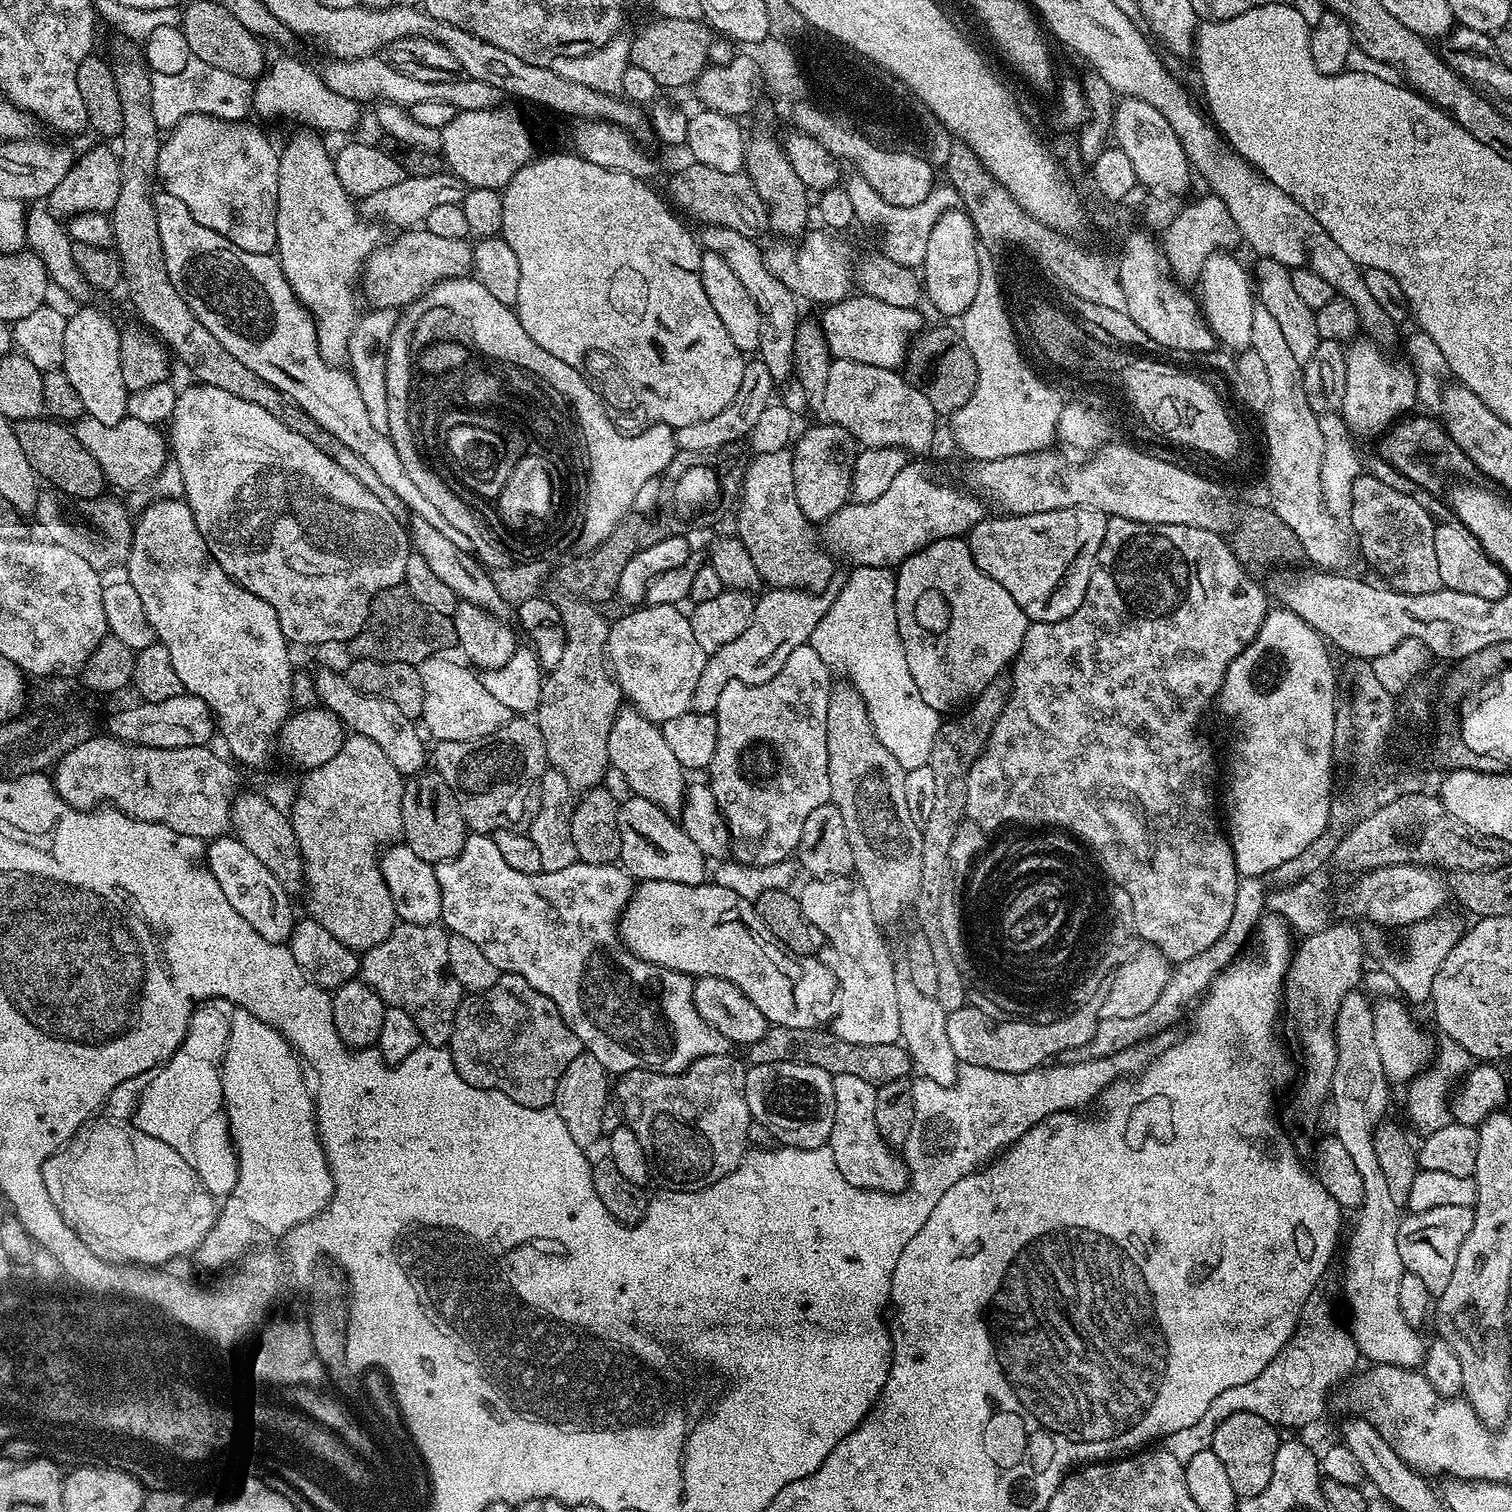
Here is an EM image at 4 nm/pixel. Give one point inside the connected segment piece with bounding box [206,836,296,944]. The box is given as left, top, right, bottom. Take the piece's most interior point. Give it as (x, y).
(249, 887)

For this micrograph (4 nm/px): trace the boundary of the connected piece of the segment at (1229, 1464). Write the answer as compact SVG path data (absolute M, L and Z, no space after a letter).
M1250 1413L1232 1414L1214 1430L1211 1450L1218 1454L1218 1462L1222 1462L1236 1497L1257 1496L1266 1490L1266 1486L1270 1486L1274 1458L1282 1443L1279 1434L1277 1425L1266 1422L1266 1418L1258 1418L1258 1414Z

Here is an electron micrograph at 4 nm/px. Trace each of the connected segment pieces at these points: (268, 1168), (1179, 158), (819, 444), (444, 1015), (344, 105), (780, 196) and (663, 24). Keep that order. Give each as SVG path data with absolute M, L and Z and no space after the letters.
M236 1008L232 1013L232 1021L230 1022L230 1034L226 1042L226 1050L224 1051L224 1061L220 1064L220 1077L222 1078L222 1094L224 1095L223 1115L227 1117L228 1124L232 1128L232 1132L236 1134L248 1134L248 1200L244 1200L244 1204L248 1204L248 1212L252 1212L252 1217L260 1224L268 1224L268 1229L272 1232L286 1233L292 1227L300 1227L307 1220L312 1220L317 1214L323 1212L332 1200L332 1191L336 1189L332 1181L332 1171L328 1165L328 1159L324 1153L322 1138L316 1132L316 1106L314 1103L314 1092L304 1081L305 1069L302 1067L301 1057L295 1048L289 1044L277 1028L271 1024L262 1022L258 1018L254 1018L254 1014L250 1014L245 1008Z
M1124 98L1116 105L1114 118L1114 140L1121 150L1130 158L1134 166L1134 174L1141 185L1149 184L1149 189L1164 192L1184 192L1194 180L1194 172L1188 163L1188 155L1184 153L1182 142L1174 130L1170 130L1170 122L1150 102Z
M831 422L816 424L813 428L808 428L795 441L791 449L792 465L794 466L794 494L798 498L798 506L802 514L813 522L823 522L829 520L839 508L849 503L852 495L852 463L856 459L858 451L858 441L855 440L842 426Z
M400 922L385 940L378 942L378 946L368 949L360 956L359 979L376 991L387 1007L406 1010L406 1014L410 1014L418 1026L421 1041L428 1046L444 1046L451 1041L454 1018L462 999L460 983L448 969L448 937L449 933L440 924L418 926Z
M278 60L255 81L252 90L252 106L255 115L297 116L313 129L325 128L328 132L348 132L360 124L361 105L326 86L323 75L307 68L300 60Z
M758 134L753 139L751 137L745 145L744 163L745 172L748 173L751 181L754 182L755 190L769 208L769 231L782 235L779 236L782 238L794 238L801 235L807 229L810 194L798 174L794 173L794 168L790 160L786 158L781 141L770 134Z
M656 18L633 39L630 44L630 63L642 66L658 82L661 90L684 88L696 82L710 64L709 56L714 45L714 32L703 19Z

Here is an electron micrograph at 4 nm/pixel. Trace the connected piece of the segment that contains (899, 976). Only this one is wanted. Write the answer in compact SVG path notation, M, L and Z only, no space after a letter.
M907 963L896 964L894 974L894 995L898 998L898 1022L900 1023L900 1040L911 1060L911 1067L923 1079L933 1080L939 1084L953 1084L956 1080L958 1061L946 1035L946 1018L948 1013L942 1010L935 996L927 996L918 991L914 982L910 982L910 970Z

